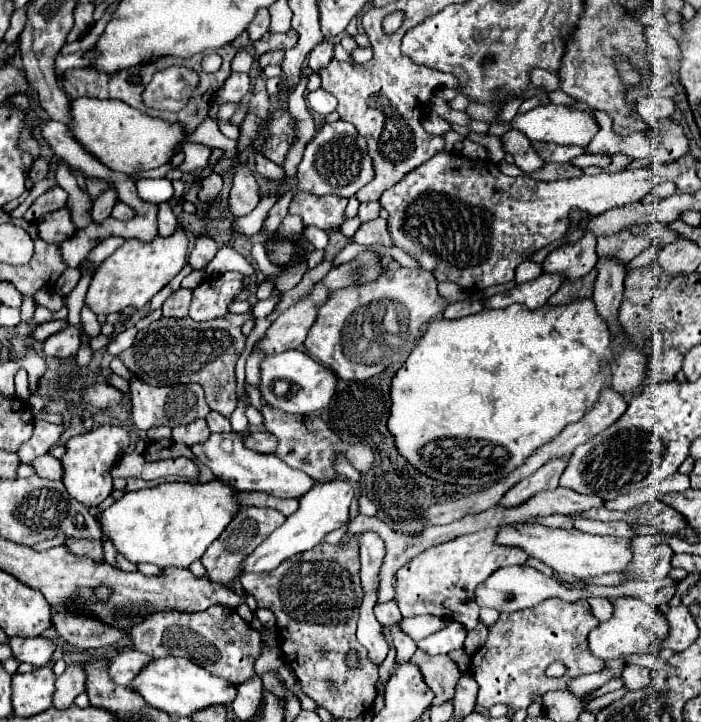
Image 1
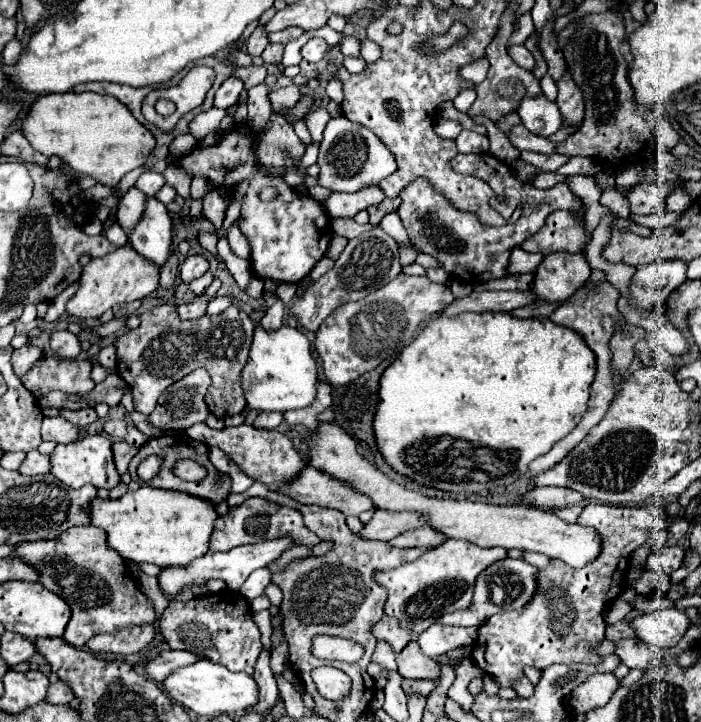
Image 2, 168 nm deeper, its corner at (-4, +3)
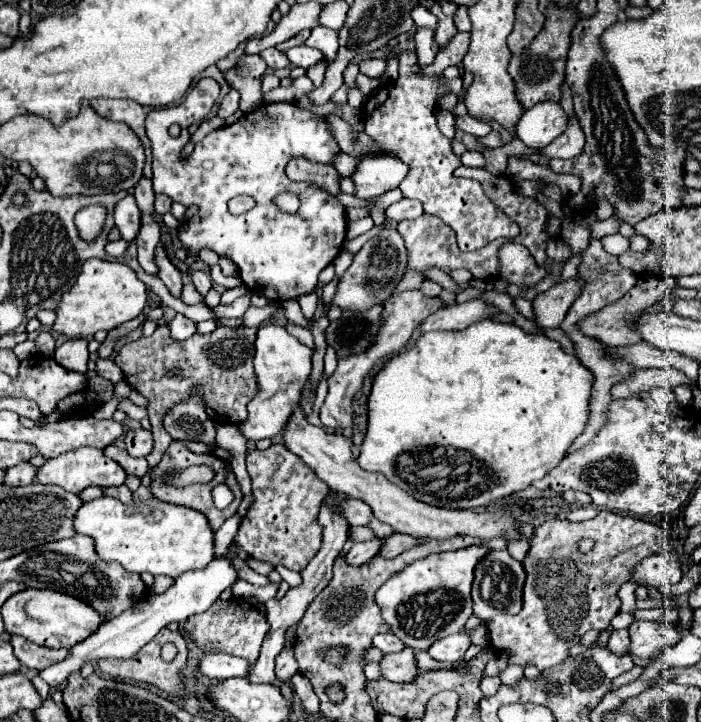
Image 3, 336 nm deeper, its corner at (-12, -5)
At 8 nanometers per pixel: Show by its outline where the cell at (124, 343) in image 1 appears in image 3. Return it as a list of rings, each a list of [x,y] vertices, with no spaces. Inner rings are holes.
[[[98,358],[98,360],[96,360],[96,370],[98,370],[98,374],[100,374],[102,378],[110,380],[112,384],[118,384],[118,382],[122,382],[122,380],[124,380],[122,370],[114,364],[114,360],[112,360],[112,358],[106,358],[106,360]]]

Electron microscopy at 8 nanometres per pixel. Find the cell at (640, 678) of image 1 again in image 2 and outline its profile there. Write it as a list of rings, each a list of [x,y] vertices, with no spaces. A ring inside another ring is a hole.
[[[624,638],[618,640],[614,646],[616,646],[616,654],[628,668],[648,668],[650,650],[638,638]]]

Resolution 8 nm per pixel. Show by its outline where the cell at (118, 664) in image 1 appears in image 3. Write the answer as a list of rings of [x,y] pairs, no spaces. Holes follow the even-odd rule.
[[[204,654],[200,664],[200,674],[216,680],[226,680],[232,676],[246,676],[248,674],[248,662],[234,658],[234,656],[224,656],[224,654]]]

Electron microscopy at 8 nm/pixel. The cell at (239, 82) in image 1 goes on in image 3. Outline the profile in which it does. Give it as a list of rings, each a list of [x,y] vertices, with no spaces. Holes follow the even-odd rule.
[[[230,90],[230,92],[224,96],[222,104],[220,104],[218,116],[220,116],[220,118],[232,116],[232,114],[238,110],[238,102],[240,102],[240,92],[238,92],[238,90]]]

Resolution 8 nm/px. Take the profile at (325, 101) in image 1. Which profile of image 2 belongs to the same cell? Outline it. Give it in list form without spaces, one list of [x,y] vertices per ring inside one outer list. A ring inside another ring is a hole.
[[[332,78],[330,82],[328,82],[328,86],[326,86],[326,92],[328,92],[328,98],[330,100],[334,100],[336,104],[340,104],[344,98],[344,92],[342,92],[342,84],[340,84],[340,80],[336,80],[336,78]]]

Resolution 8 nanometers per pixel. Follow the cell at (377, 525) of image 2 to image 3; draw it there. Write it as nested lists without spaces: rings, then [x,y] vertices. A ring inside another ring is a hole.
[[[378,536],[372,538],[370,542],[356,542],[356,544],[350,548],[350,552],[346,554],[346,560],[348,560],[350,564],[354,564],[354,566],[360,566],[360,564],[368,562],[370,558],[374,558],[374,556],[380,552],[382,544],[384,544],[384,540],[378,538]]]

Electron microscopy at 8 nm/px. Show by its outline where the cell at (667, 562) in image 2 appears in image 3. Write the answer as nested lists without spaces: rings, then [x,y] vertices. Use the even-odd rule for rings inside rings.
[[[654,554],[644,558],[636,572],[632,574],[632,580],[636,580],[642,586],[664,586],[664,584],[678,584],[682,578],[682,562],[676,554]]]

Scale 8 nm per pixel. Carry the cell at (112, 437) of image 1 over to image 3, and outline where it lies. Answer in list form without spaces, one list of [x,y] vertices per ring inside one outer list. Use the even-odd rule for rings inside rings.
[[[80,448],[80,450],[66,452],[64,456],[50,458],[50,460],[40,468],[40,472],[38,472],[38,482],[62,486],[64,490],[74,492],[74,494],[80,494],[80,492],[86,490],[88,486],[98,486],[98,488],[122,486],[124,480],[126,480],[124,468],[120,468],[120,464],[116,464],[112,458],[108,458],[102,450],[94,450],[94,448]]]

